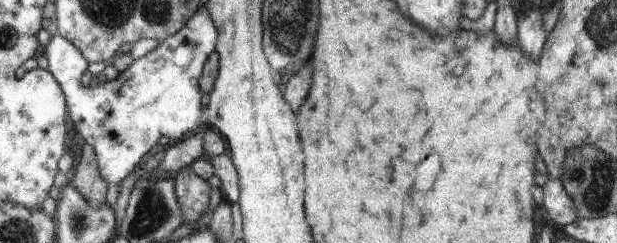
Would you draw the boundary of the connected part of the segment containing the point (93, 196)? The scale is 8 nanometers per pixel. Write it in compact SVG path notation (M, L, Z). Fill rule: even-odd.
M91 145L85 147L85 157L71 185L84 194L91 206L99 208L107 202L109 183L100 173L100 162L96 150Z

